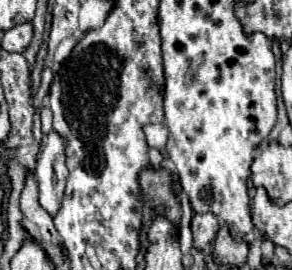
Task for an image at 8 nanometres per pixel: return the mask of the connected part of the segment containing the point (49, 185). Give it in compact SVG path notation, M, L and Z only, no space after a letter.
M50 131L42 141L42 151L36 161L34 177L38 181L38 201L54 217L62 203L62 193L68 177L66 139Z

